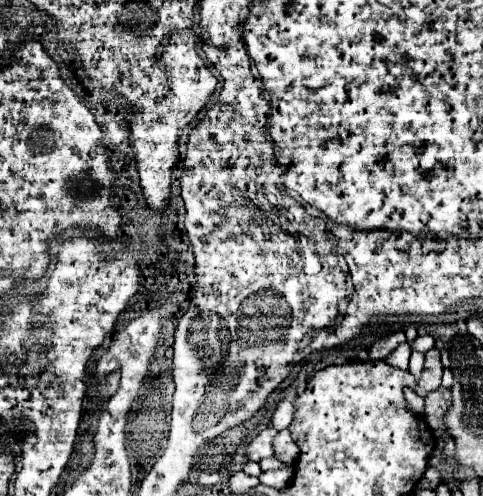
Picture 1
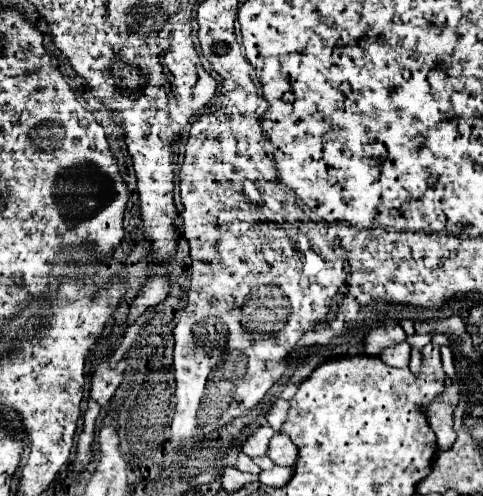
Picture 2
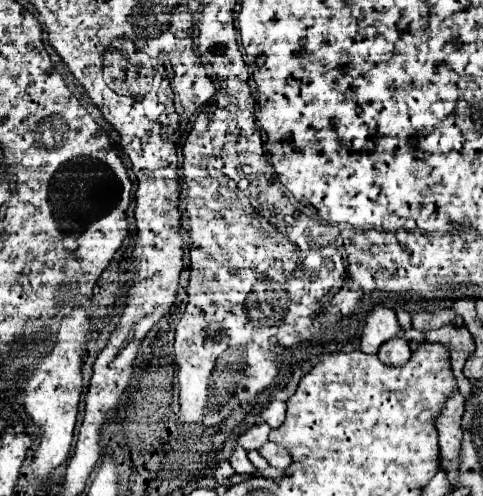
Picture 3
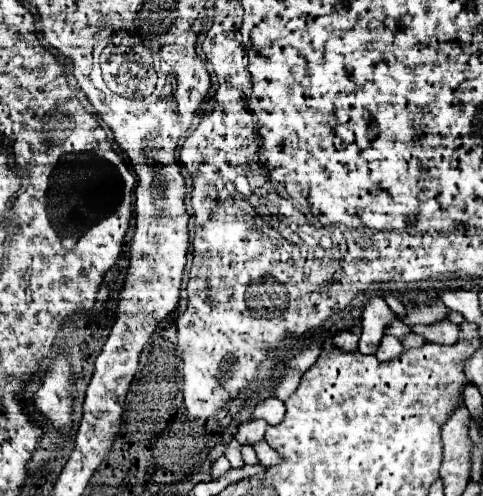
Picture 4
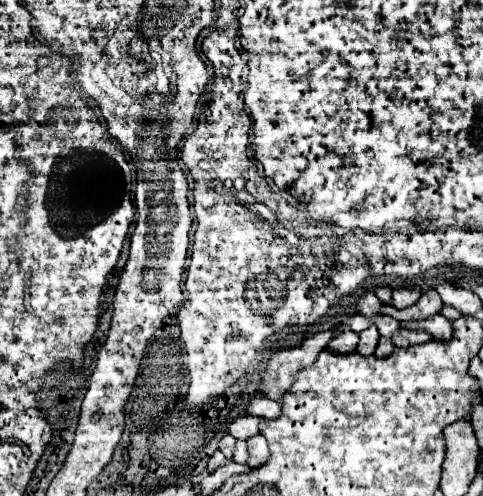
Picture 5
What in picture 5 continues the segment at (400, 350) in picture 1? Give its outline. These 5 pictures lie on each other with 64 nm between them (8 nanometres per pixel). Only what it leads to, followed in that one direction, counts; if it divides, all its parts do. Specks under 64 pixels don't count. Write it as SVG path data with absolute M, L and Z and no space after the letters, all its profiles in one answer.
M380 338L380 342L378 342L378 348L376 348L376 358L388 358L392 352L394 352L394 342L390 340L390 338Z

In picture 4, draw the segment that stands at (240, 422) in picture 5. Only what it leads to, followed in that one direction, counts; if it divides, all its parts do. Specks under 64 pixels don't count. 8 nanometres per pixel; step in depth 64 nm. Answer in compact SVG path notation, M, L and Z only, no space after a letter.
M250 420L250 422L238 426L234 438L236 438L240 444L256 444L256 442L264 440L266 428L268 428L268 424L266 424L264 420Z

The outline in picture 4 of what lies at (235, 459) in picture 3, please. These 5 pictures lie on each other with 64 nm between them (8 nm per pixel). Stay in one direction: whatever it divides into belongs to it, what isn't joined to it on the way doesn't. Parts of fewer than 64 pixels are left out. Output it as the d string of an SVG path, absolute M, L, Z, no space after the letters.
M230 440L228 450L226 450L226 458L230 460L232 468L242 468L242 466L246 466L246 462L242 460L242 446L240 446L236 440Z

